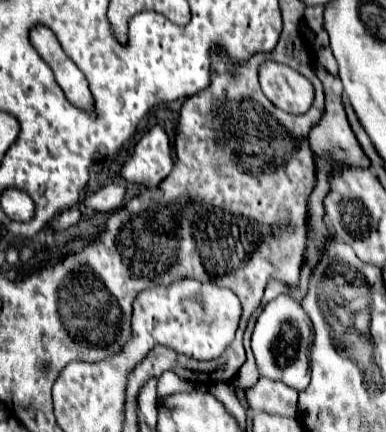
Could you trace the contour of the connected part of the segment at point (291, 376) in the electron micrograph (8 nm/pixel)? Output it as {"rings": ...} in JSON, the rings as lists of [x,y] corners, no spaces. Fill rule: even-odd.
{"rings":[[[284,293],[264,307],[252,335],[252,351],[262,377],[282,381],[296,391],[304,391],[304,387],[308,387],[310,383],[310,363],[308,363],[310,345],[312,345],[312,321],[308,319],[300,301]]]}

